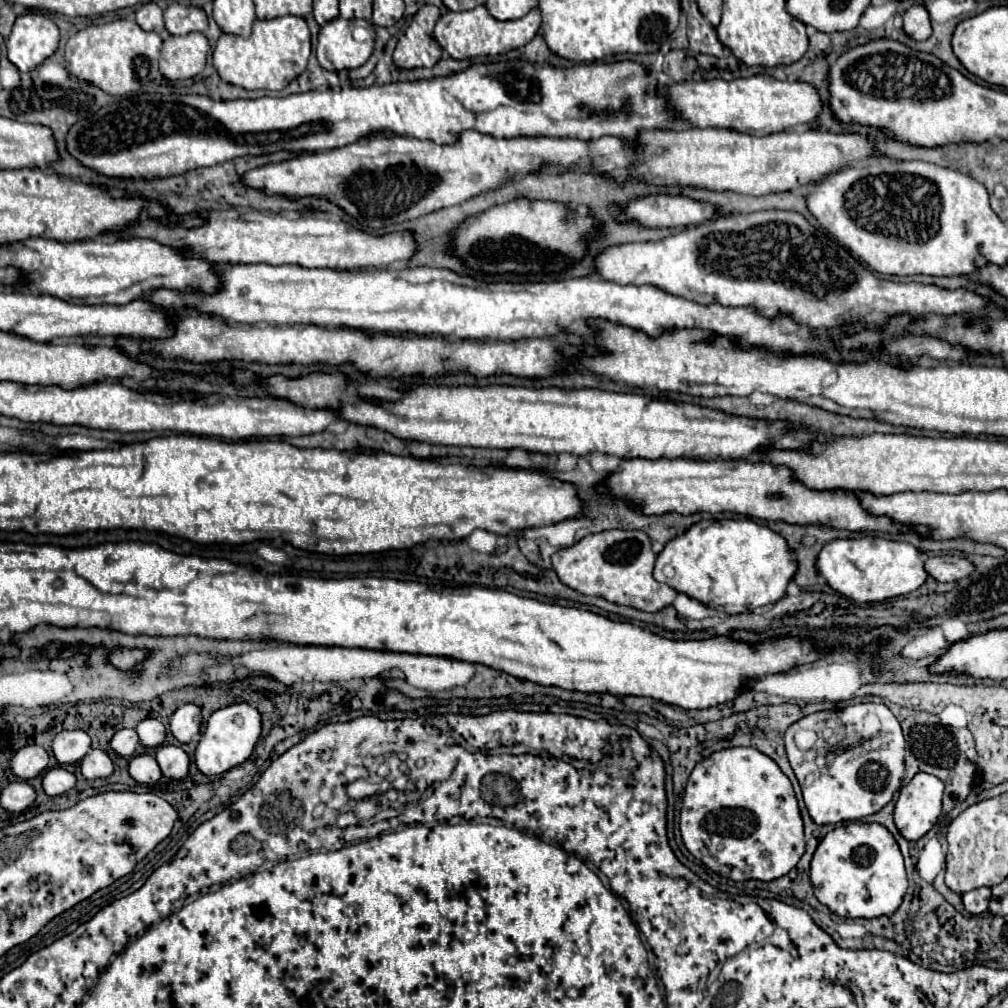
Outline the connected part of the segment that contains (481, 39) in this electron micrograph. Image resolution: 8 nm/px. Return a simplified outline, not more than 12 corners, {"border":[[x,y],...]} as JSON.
{"border":[[485,6],[447,12],[435,38],[455,60],[525,46],[541,14],[501,22]]}

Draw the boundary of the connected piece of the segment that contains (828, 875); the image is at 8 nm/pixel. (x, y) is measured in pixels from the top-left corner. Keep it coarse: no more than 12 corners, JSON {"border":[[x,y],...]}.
{"border":[[881,824],[831,830],[815,896],[841,918],[903,902],[903,854]]}

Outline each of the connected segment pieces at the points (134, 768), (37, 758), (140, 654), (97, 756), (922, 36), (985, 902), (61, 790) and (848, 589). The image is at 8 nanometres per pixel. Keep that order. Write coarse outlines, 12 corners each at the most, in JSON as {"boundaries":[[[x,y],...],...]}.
{"boundaries":[[[149,754],[129,760],[129,774],[139,784],[161,778],[159,764]],[[23,746],[11,770],[23,780],[39,776],[49,764],[43,746]],[[113,650],[111,662],[131,670],[147,650]],[[89,750],[81,760],[87,780],[107,778],[113,762],[105,750]],[[913,4],[903,14],[903,30],[913,40],[931,36],[929,12]],[[991,888],[965,892],[965,910],[983,914],[989,908]],[[51,768],[43,776],[43,790],[59,796],[75,786],[65,768]],[[887,538],[829,542],[831,588],[881,602],[927,580],[921,552]]]}

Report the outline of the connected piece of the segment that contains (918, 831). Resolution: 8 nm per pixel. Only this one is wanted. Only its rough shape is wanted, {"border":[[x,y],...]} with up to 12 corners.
{"border":[[917,774],[901,788],[895,826],[923,838],[941,814],[943,782]]}

